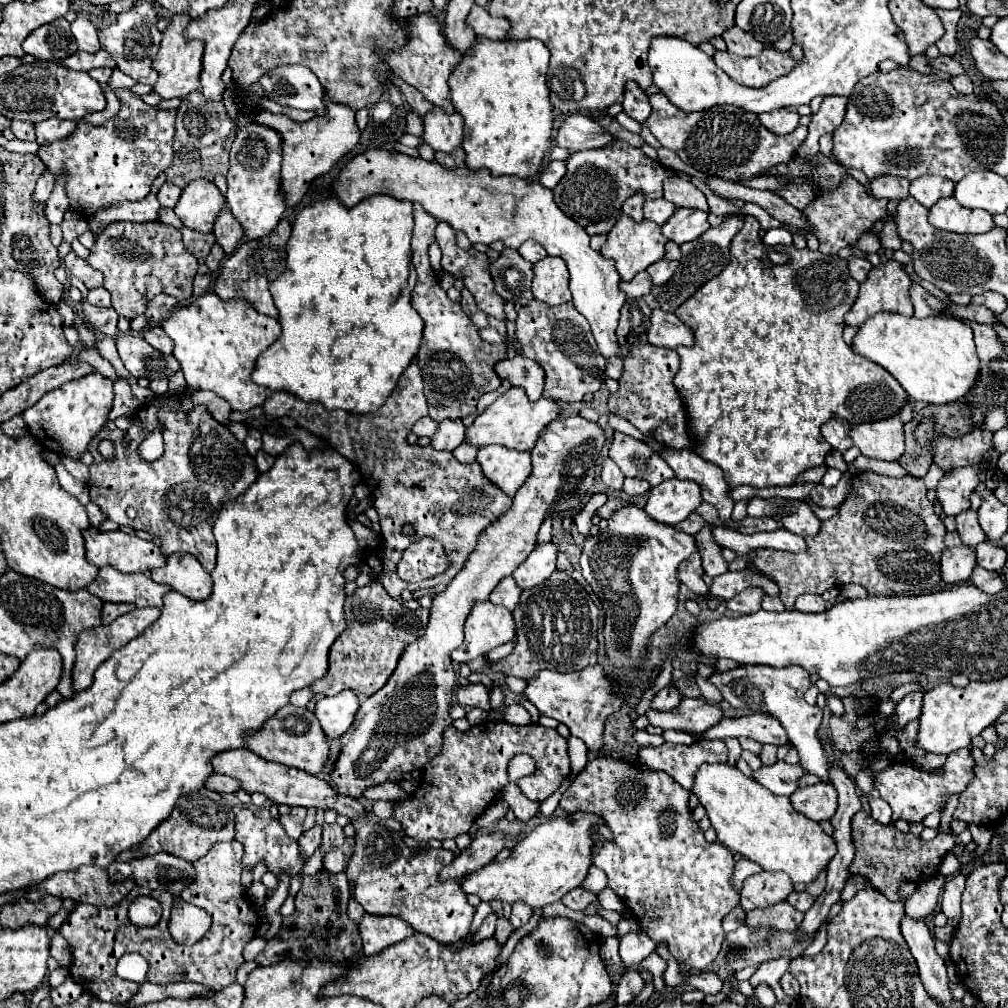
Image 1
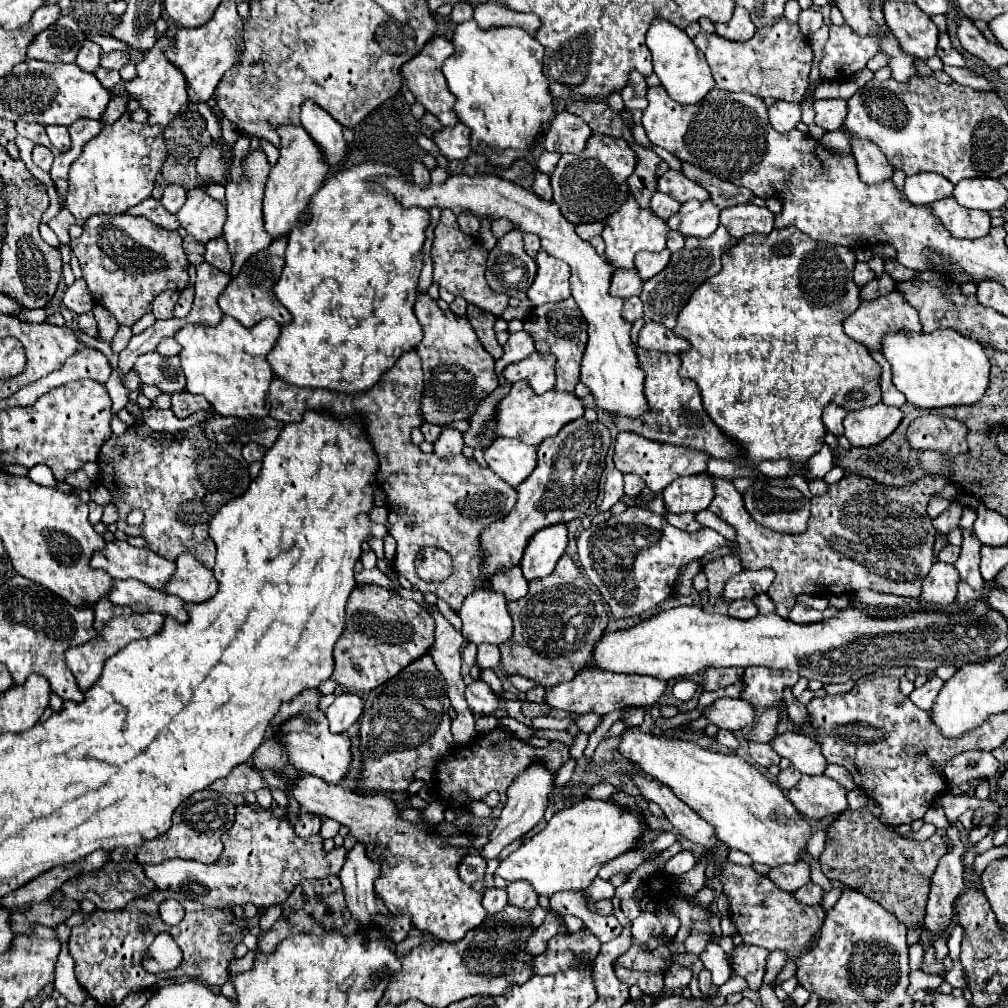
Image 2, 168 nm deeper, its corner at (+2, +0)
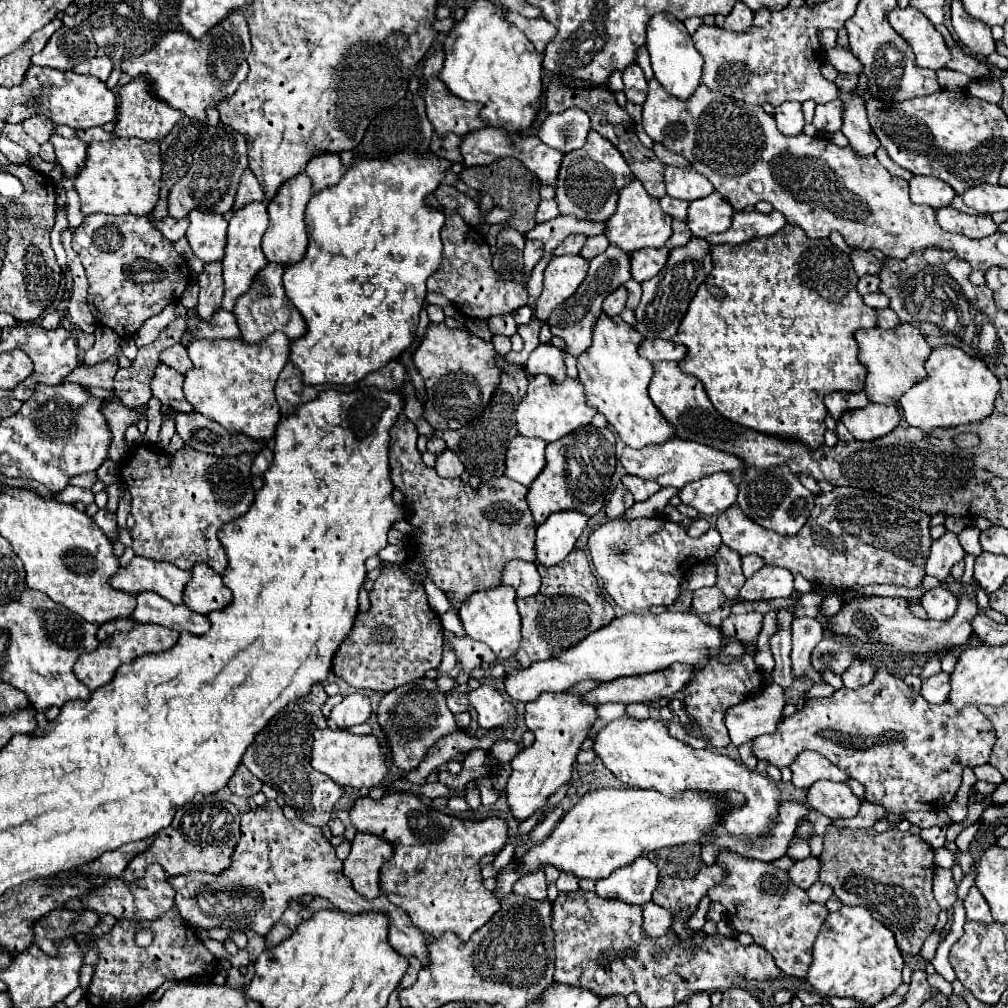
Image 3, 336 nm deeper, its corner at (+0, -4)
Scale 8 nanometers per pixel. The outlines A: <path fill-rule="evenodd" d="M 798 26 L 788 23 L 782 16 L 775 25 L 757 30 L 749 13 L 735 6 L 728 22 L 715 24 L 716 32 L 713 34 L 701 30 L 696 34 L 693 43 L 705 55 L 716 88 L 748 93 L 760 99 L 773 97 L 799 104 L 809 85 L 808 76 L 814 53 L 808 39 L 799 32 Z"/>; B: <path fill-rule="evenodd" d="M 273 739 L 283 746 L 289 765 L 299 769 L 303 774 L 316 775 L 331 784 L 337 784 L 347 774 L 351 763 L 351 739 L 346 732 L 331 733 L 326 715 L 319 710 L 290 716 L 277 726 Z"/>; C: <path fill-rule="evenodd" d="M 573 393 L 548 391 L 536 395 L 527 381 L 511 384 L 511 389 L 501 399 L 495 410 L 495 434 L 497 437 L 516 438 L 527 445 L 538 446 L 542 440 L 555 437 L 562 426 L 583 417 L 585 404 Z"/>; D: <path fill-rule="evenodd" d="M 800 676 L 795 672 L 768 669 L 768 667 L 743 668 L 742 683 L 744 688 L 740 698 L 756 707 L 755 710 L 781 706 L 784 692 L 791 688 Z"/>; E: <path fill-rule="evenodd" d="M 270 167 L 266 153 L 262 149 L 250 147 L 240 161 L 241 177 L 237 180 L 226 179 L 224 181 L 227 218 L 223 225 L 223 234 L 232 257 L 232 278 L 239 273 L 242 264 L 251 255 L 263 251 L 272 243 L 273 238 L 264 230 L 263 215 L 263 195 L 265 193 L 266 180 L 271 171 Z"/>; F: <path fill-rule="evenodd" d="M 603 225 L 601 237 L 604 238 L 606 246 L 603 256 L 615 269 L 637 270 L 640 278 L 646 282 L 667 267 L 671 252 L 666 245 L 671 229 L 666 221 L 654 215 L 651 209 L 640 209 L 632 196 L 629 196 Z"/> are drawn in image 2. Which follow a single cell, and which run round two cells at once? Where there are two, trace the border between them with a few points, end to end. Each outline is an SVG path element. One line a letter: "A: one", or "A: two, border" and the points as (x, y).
A: two, border (757, 30), (748, 40), (742, 42), (728, 40), (715, 33)
B: one
C: one
D: one
E: one
F: two, border (665, 248), (658, 252), (641, 250), (634, 257), (635, 269)

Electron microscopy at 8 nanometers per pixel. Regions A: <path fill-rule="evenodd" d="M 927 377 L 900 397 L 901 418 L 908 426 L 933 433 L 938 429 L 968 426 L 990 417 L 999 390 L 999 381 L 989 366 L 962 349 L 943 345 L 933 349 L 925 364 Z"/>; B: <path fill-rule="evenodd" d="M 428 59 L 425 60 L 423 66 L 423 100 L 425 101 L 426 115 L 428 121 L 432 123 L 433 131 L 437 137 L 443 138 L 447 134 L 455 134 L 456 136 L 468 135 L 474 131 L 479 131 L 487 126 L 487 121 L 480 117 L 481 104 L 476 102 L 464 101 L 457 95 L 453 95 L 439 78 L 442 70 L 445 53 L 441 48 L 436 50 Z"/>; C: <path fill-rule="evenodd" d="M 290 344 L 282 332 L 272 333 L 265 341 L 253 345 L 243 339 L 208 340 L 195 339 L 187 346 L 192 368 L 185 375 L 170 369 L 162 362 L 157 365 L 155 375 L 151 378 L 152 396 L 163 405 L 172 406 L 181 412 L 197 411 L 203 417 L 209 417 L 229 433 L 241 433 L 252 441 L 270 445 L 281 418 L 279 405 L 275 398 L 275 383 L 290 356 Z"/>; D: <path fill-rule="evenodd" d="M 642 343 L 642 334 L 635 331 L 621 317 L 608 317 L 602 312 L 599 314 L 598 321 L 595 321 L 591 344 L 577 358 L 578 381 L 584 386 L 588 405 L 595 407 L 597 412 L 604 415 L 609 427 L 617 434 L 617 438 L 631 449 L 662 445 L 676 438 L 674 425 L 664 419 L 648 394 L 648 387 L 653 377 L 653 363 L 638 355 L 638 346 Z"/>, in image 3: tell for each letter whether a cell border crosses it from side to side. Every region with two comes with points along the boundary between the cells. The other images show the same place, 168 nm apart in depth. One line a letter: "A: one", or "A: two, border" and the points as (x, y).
A: one
B: one
C: two, border (185, 375), (182, 390), (193, 410)
D: one

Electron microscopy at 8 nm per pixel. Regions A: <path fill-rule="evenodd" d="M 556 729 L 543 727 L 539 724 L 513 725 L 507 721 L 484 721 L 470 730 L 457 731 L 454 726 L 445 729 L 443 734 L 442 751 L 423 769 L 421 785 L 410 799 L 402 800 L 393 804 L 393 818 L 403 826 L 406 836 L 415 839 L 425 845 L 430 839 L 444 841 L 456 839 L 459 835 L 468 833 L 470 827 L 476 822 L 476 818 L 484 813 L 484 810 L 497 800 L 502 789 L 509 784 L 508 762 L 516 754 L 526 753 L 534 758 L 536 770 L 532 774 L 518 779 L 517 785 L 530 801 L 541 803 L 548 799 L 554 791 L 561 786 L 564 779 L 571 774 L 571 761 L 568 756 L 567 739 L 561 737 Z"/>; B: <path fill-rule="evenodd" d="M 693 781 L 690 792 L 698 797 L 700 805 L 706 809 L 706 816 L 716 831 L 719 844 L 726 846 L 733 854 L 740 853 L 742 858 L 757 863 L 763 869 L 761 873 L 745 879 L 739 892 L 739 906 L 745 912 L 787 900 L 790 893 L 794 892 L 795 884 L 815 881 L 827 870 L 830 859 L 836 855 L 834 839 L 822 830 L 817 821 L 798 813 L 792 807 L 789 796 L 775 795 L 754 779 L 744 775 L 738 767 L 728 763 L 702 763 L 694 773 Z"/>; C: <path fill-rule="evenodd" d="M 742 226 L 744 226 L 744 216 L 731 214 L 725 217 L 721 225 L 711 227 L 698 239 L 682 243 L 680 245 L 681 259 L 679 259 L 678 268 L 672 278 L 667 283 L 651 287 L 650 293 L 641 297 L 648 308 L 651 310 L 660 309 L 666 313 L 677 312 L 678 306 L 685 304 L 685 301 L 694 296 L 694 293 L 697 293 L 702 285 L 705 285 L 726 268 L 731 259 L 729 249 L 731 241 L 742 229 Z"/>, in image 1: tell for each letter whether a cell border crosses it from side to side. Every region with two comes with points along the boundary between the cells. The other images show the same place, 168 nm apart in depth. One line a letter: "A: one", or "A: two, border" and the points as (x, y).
A: one
B: two, border (763, 870), (783, 871), (795, 883)
C: one

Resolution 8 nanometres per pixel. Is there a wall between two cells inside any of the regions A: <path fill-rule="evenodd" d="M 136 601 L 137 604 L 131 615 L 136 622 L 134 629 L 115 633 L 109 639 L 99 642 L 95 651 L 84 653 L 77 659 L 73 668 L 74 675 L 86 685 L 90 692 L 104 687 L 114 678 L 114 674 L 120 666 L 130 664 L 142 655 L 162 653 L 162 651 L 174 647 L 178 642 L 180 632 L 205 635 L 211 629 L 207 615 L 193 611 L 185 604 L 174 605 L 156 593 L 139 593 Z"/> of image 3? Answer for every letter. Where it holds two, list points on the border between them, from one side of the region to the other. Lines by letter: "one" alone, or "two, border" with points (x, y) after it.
A: two, border (136, 623), (162, 624), (179, 632)

